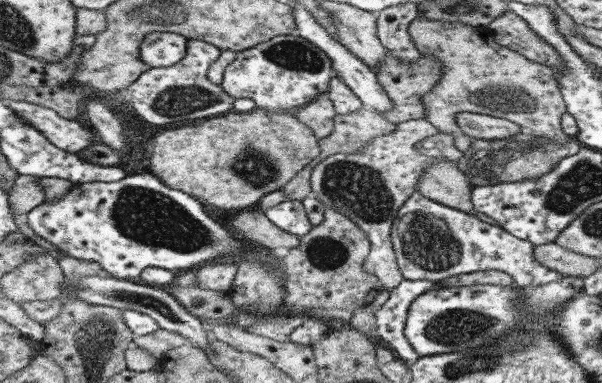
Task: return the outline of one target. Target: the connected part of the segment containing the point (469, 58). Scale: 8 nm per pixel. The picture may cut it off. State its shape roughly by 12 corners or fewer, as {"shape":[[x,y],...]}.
{"shape":[[417,16],[407,31],[440,61],[425,119],[473,141],[461,112],[572,140],[555,69],[487,27]]}

